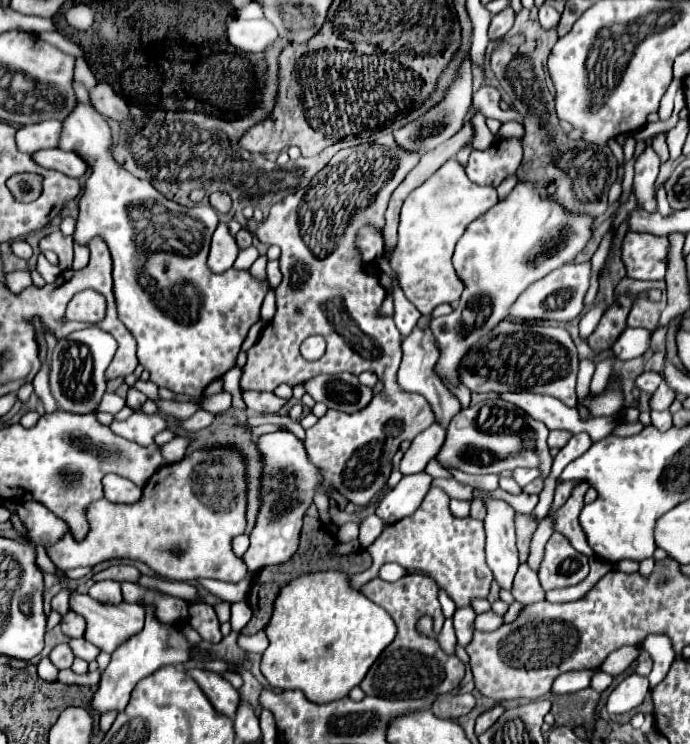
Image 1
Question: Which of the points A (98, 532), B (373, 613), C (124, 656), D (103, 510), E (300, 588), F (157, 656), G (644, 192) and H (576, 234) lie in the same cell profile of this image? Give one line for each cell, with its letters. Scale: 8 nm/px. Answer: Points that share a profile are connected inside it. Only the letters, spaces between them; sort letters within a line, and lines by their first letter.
A D
B E
C F
G
H

